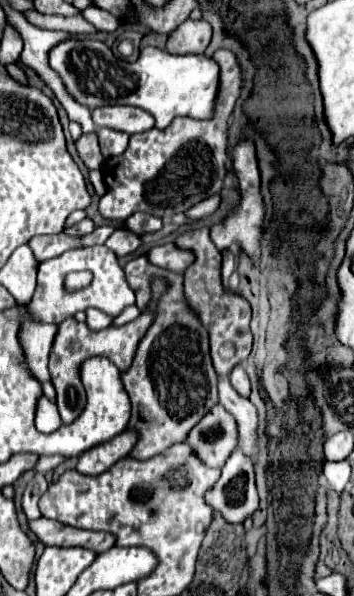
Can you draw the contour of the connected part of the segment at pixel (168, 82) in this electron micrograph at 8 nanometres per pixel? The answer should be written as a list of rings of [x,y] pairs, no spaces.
[[[94,38],[66,40],[50,50],[50,66],[62,76],[68,92],[84,106],[98,108],[106,104],[128,104],[154,116],[156,128],[166,130],[174,118],[188,116],[208,120],[214,116],[220,66],[212,56],[184,54],[174,56],[166,50],[146,46],[136,62],[120,60],[112,50]]]

